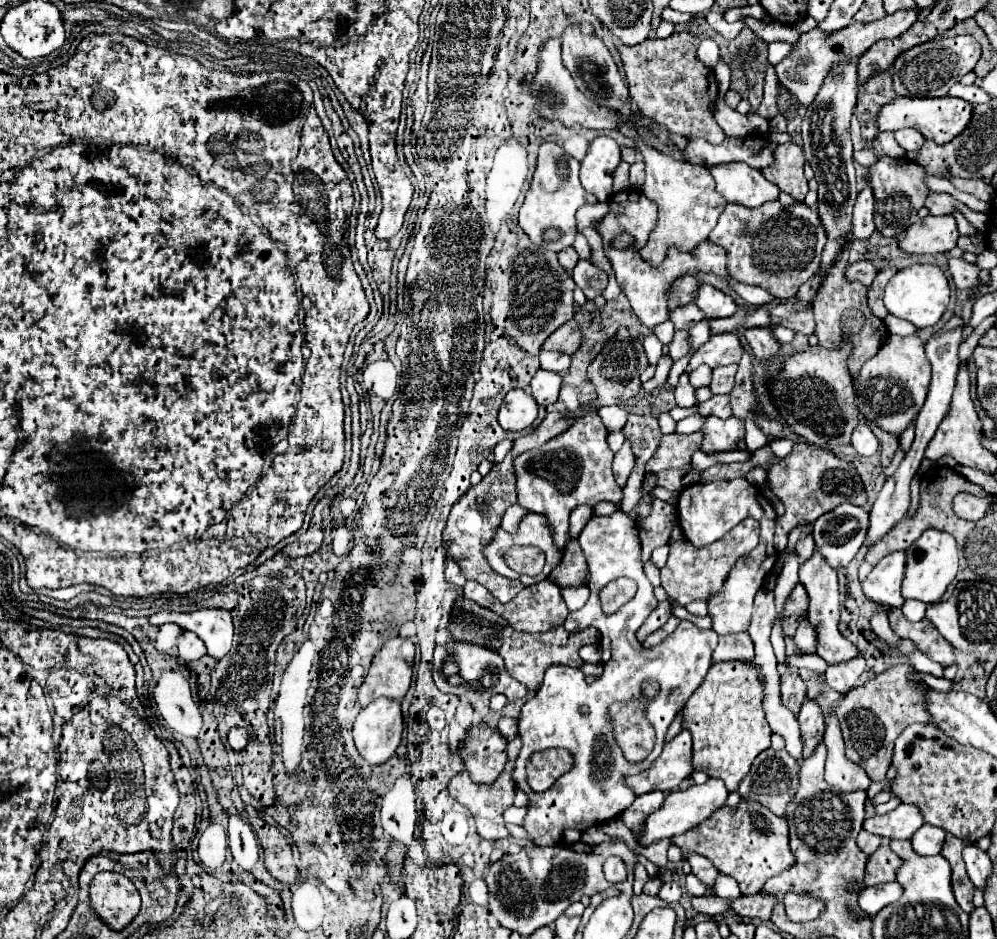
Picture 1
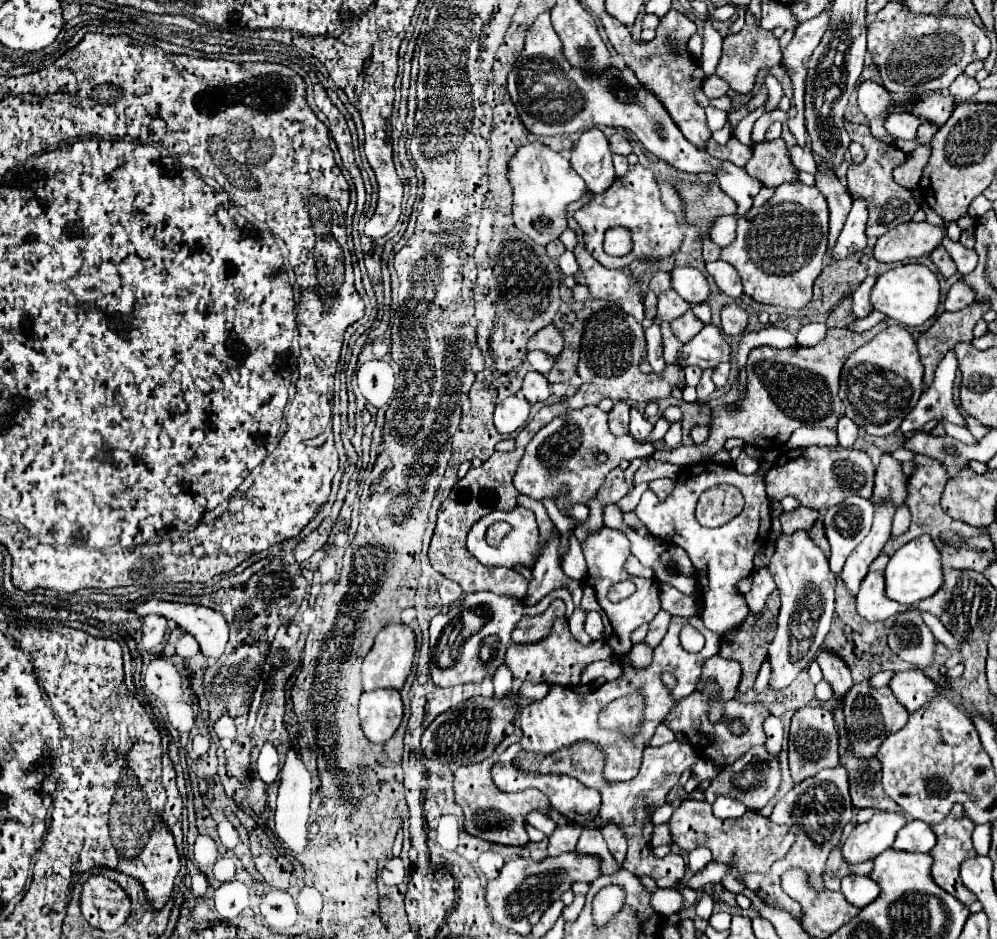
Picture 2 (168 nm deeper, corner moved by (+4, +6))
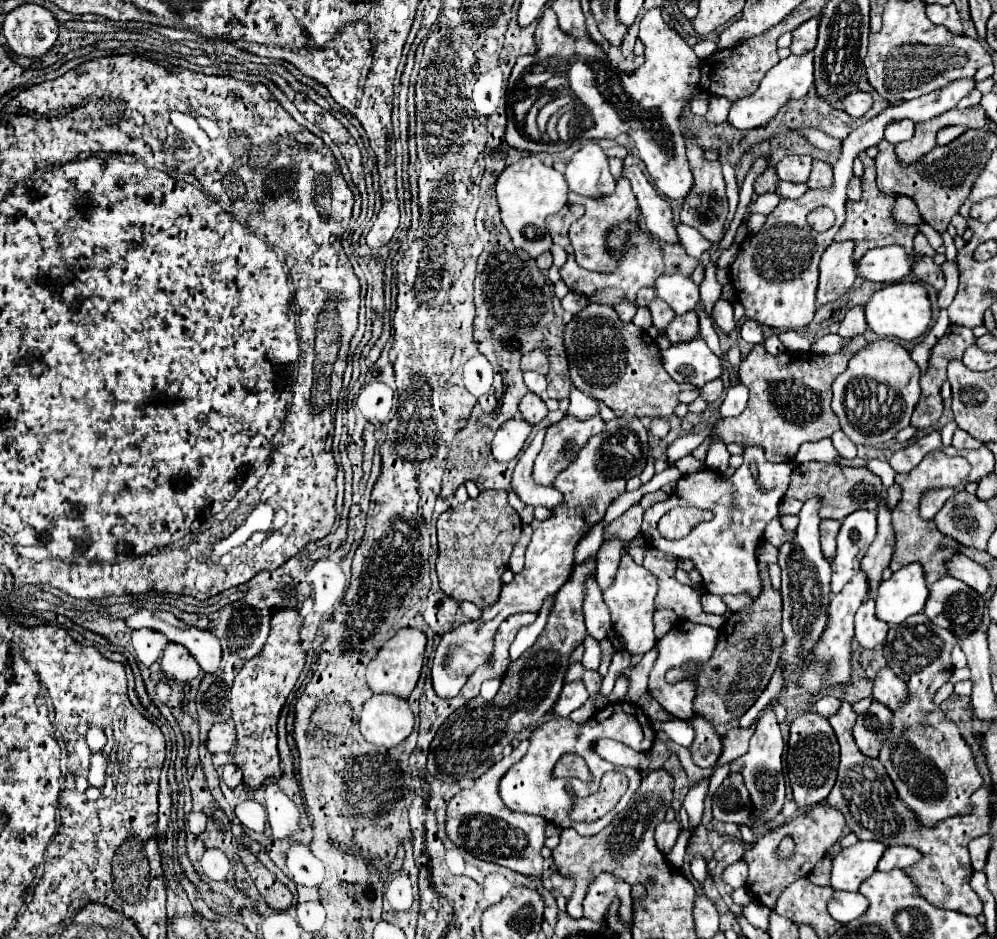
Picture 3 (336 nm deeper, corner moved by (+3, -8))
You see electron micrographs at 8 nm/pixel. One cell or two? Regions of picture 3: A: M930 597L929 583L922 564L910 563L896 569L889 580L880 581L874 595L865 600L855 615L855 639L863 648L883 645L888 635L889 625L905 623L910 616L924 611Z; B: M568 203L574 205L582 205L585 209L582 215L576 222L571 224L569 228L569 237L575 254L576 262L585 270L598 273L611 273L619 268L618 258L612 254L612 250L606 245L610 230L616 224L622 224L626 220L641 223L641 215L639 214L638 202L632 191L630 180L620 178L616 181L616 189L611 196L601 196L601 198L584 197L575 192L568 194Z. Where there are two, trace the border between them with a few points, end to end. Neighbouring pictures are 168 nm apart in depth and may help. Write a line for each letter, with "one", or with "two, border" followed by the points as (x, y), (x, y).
A: two, border (873, 595), (875, 615), (888, 625)
B: one

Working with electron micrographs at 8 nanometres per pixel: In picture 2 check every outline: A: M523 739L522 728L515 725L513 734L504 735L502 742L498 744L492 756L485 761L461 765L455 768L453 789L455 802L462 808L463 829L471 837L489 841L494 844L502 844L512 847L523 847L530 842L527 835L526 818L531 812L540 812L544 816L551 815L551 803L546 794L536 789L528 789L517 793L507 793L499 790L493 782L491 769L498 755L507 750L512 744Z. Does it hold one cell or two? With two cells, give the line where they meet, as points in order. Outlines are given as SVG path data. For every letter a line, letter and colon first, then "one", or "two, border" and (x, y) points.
A: one

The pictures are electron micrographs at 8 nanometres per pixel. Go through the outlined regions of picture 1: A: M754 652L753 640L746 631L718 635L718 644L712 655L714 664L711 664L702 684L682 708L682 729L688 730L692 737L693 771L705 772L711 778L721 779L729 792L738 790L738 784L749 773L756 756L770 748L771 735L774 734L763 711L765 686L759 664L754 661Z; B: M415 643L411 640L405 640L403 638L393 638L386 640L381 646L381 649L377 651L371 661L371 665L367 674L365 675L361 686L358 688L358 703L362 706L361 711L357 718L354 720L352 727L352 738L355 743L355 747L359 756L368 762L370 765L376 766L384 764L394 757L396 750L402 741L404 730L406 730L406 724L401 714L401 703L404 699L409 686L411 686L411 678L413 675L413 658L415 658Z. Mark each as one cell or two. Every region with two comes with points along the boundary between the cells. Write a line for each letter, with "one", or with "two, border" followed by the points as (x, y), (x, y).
A: two, border (753, 661), (730, 659), (714, 663)
B: two, border (399, 701), (381, 696), (362, 708)

